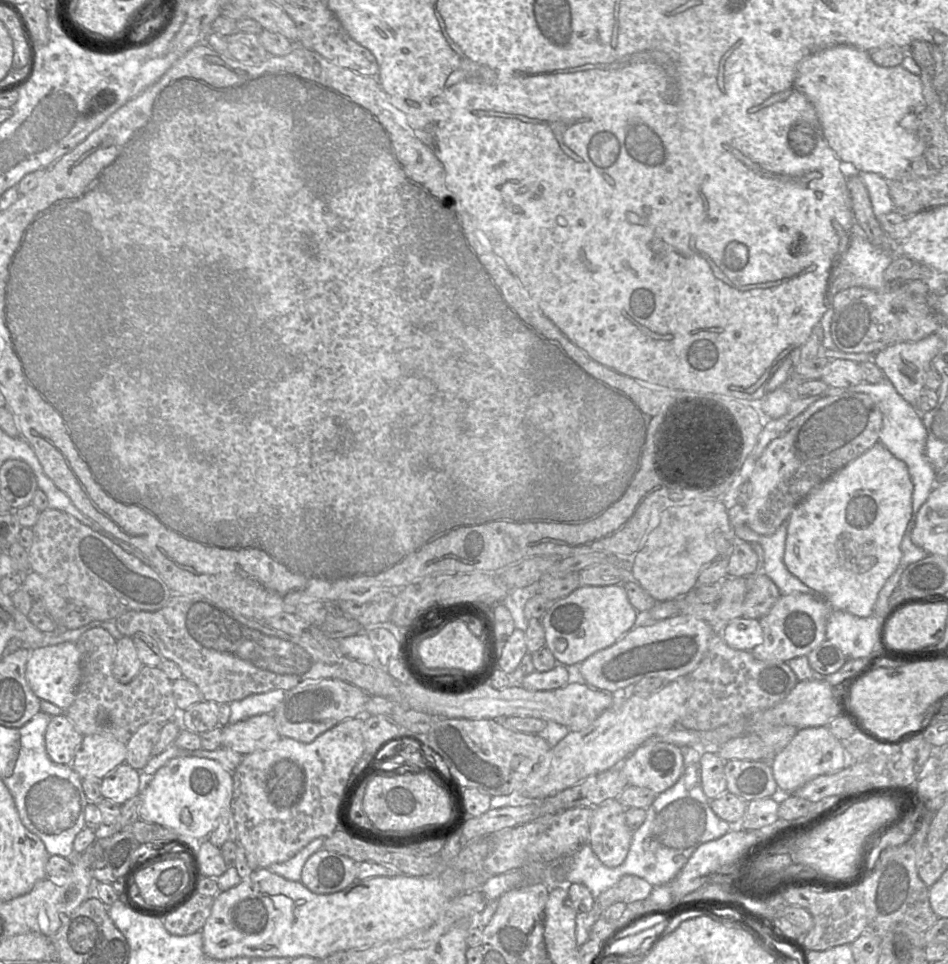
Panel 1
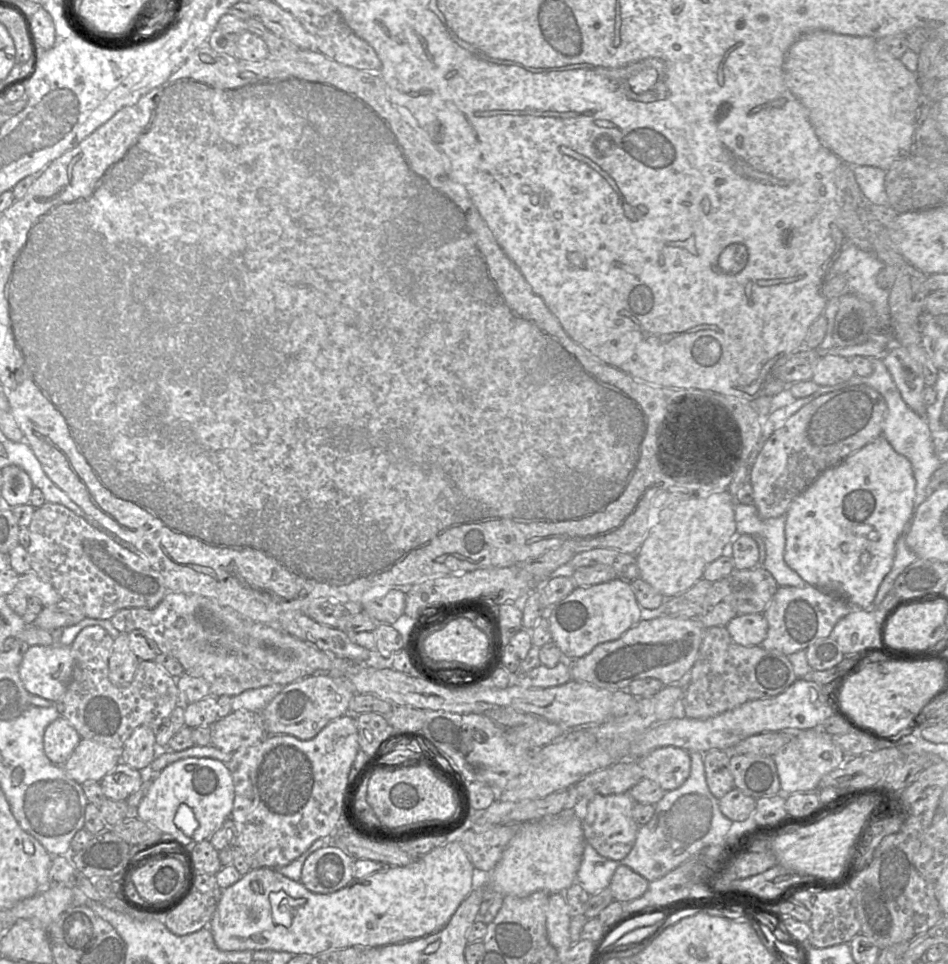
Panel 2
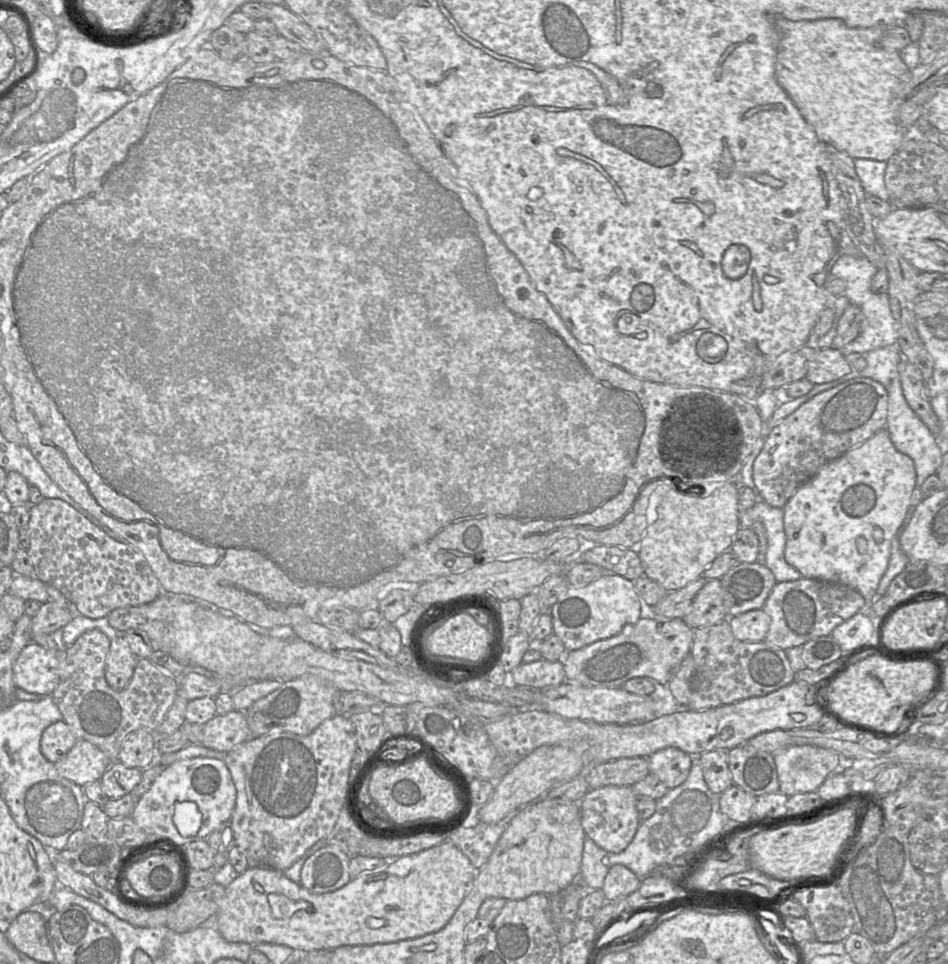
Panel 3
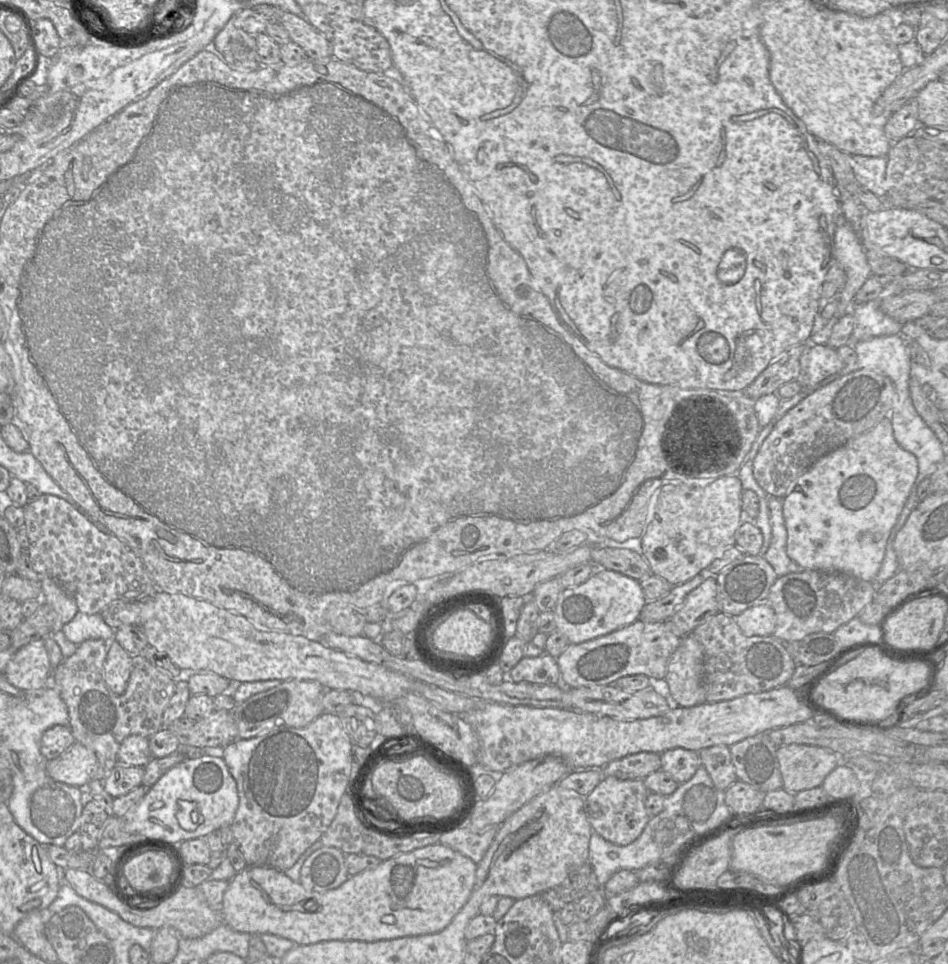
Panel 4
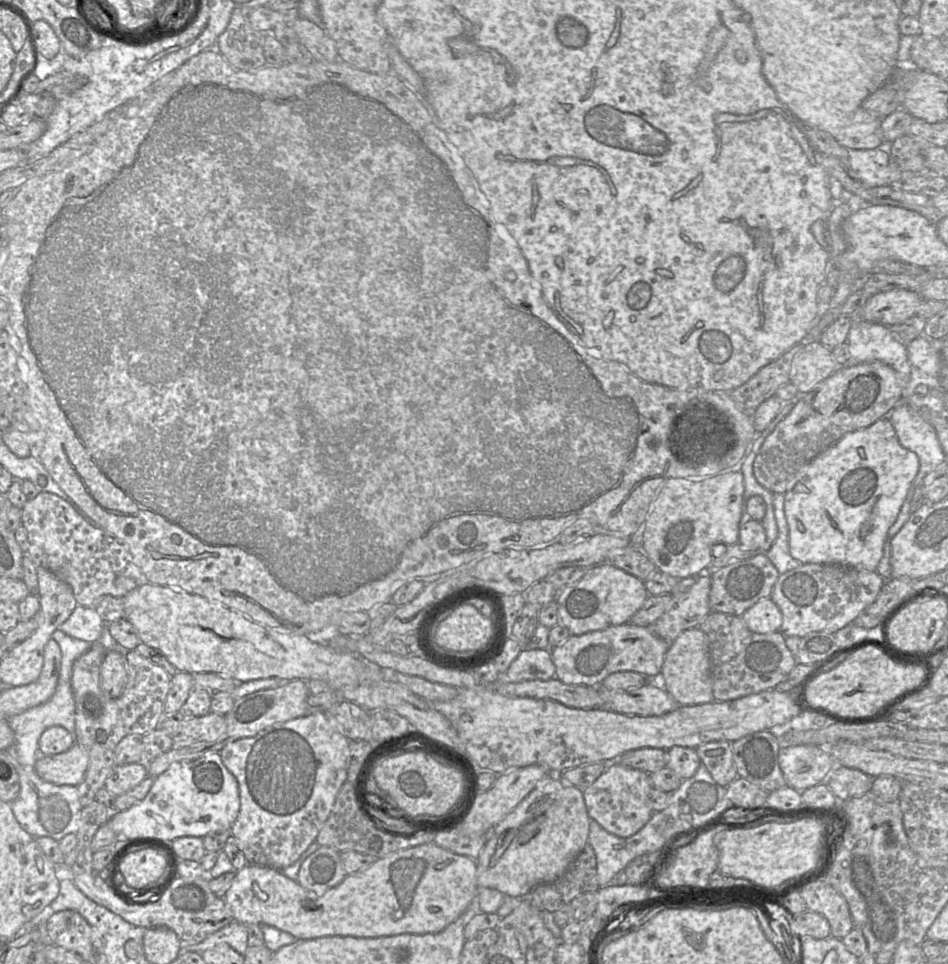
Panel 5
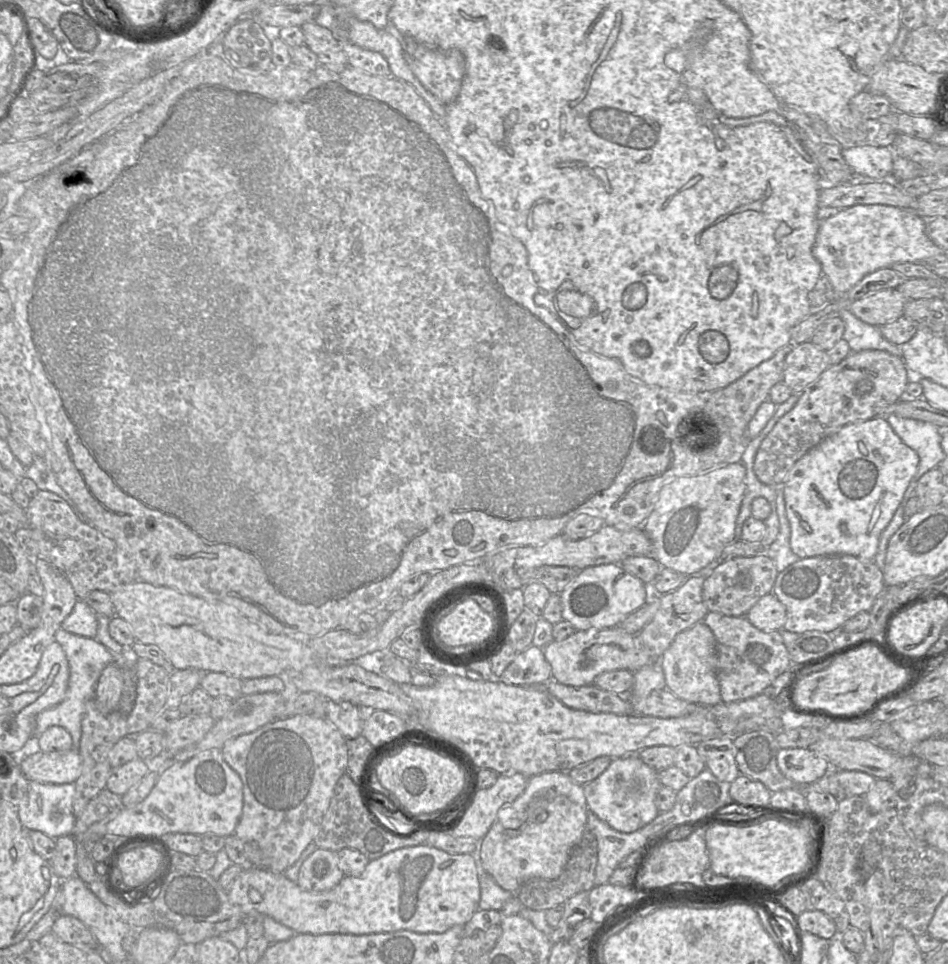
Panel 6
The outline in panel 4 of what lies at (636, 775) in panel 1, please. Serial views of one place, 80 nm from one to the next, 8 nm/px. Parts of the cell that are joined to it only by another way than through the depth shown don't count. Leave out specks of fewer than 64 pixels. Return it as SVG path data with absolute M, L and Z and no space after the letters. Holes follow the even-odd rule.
M683 748L667 750L660 758L660 770L670 774L678 784L690 780L701 765L698 752Z

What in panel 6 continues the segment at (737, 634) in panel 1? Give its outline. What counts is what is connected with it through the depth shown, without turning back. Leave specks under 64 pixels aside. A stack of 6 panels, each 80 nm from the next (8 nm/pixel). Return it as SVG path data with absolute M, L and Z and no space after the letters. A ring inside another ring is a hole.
M772 593L764 595L747 612L746 618L757 629L764 632L784 629L787 620L785 606Z

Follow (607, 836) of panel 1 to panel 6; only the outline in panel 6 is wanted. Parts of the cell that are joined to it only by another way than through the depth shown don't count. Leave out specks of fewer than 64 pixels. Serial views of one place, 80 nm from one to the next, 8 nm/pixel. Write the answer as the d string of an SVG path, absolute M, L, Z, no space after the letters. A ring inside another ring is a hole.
M636 754L612 758L606 770L583 785L587 807L613 829L631 833L650 823L659 814L655 798L661 787L658 772Z

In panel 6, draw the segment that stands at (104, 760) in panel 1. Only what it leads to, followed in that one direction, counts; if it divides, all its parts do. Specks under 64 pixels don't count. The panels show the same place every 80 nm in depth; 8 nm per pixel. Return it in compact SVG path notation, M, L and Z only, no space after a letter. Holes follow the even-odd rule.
M79 750L35 752L23 758L19 767L28 781L43 784L75 783L82 771Z

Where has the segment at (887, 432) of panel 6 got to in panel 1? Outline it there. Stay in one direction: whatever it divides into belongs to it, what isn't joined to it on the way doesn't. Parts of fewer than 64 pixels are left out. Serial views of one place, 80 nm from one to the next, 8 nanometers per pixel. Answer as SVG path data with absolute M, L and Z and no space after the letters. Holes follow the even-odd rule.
M880 442L815 487L788 517L784 564L803 584L823 597L831 609L857 617L874 613L878 594L897 569L900 544L912 514L913 483L907 465Z

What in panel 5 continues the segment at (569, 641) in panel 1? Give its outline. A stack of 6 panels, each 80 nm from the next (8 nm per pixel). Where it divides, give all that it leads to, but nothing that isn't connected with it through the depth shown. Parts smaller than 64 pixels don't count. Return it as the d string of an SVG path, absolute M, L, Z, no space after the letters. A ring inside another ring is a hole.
M601 563L588 568L587 573L576 584L559 590L556 598L559 609L558 625L566 627L571 635L582 635L625 624L642 607L648 596L643 580L612 563Z

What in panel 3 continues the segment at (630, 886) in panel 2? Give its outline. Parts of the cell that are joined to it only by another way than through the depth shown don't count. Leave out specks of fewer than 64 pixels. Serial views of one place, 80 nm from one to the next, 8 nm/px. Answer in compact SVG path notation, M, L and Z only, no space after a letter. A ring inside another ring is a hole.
M616 864L608 871L601 890L606 901L617 901L636 891L641 880L626 866Z

